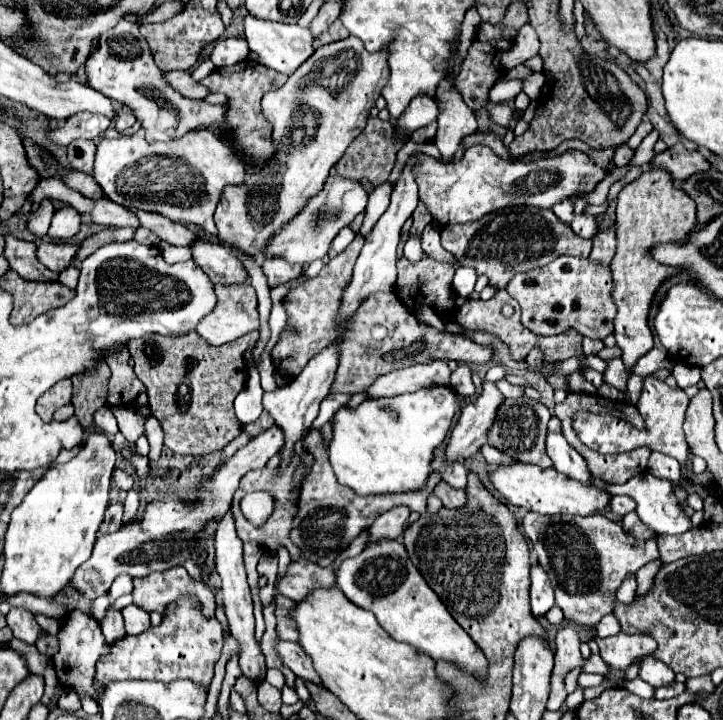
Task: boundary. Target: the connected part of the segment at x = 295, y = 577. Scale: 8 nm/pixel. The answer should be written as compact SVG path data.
M303 556L297 560L291 560L287 566L287 572L279 578L277 590L291 598L293 602L305 600L305 596L315 588L327 588L335 584L335 576L329 568L315 566L313 562L307 562Z

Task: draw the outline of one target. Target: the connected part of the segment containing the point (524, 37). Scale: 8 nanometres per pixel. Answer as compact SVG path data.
M525 24L519 30L513 48L507 54L503 54L503 68L505 70L511 70L517 64L533 58L537 52L539 52L539 38L537 38L535 30L529 24Z

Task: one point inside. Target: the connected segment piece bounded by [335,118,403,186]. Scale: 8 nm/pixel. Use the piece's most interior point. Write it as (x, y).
(371, 155)

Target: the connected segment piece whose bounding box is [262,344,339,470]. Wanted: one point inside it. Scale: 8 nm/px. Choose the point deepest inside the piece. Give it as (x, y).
(294, 407)

